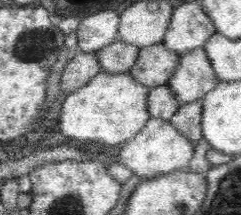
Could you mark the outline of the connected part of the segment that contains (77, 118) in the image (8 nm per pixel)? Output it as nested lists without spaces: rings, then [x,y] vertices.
[[[99,71],[83,87],[67,94],[59,113],[58,129],[72,143],[101,143],[106,149],[122,145],[146,127],[150,121],[147,96],[151,89],[134,80],[129,72]]]

